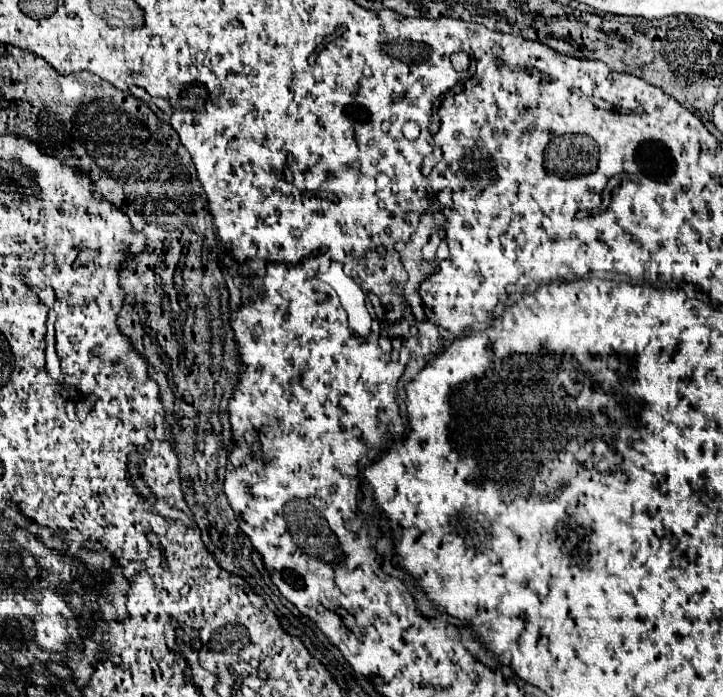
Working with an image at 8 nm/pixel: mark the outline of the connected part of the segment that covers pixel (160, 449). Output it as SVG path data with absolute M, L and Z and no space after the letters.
M161 441L153 445L153 449L145 457L145 465L141 467L141 477L167 503L173 503L179 509L189 511L181 491L179 457L169 441Z

